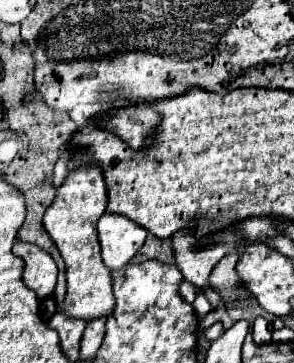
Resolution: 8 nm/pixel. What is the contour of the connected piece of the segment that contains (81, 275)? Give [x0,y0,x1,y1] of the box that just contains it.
[43,164,115,318]

